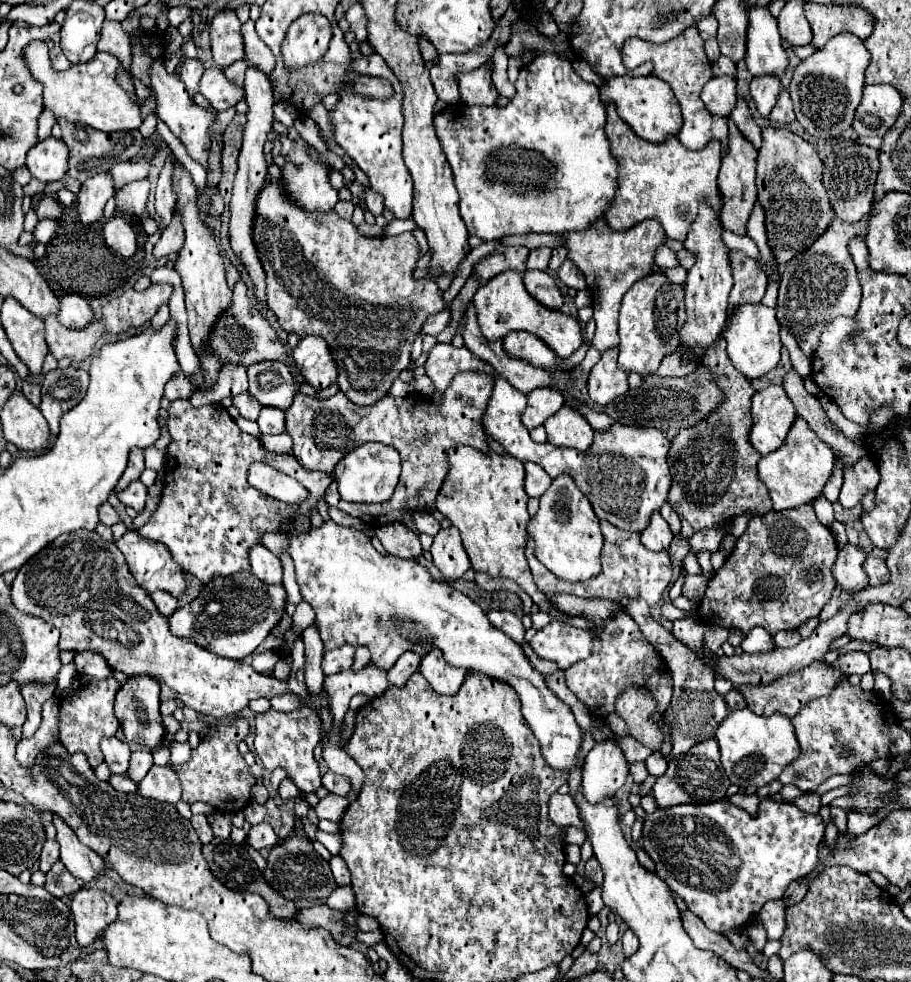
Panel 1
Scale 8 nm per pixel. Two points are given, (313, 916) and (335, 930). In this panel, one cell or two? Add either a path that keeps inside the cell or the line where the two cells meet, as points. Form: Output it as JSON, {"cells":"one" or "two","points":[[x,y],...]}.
{"cells":"one","points":[[325,924]]}

